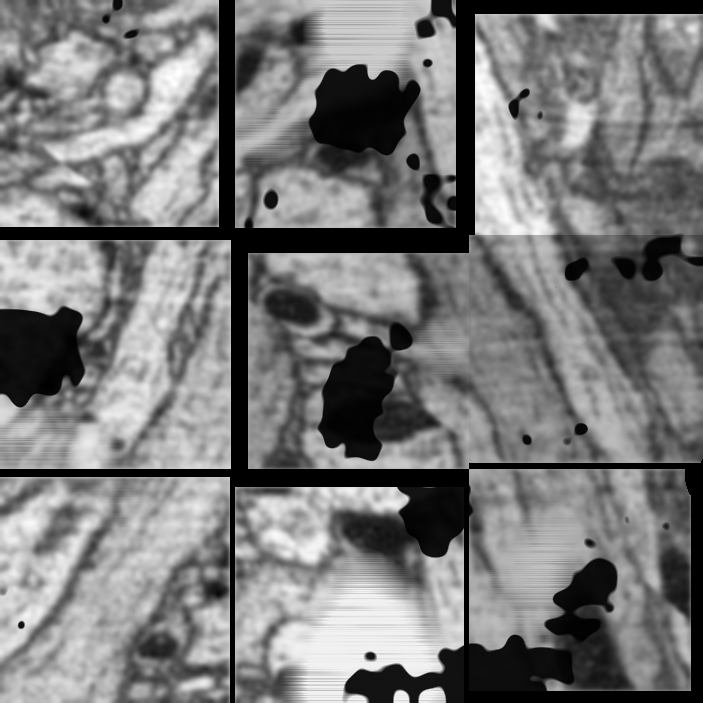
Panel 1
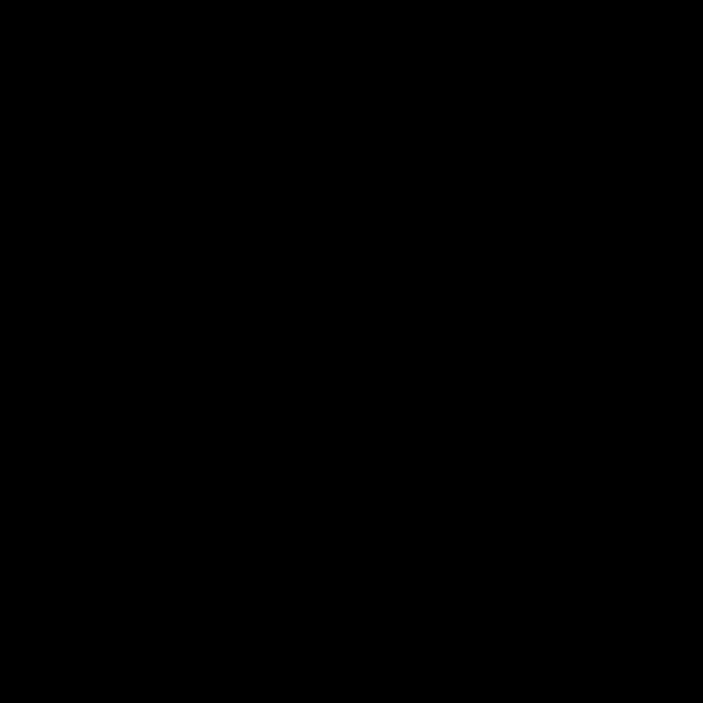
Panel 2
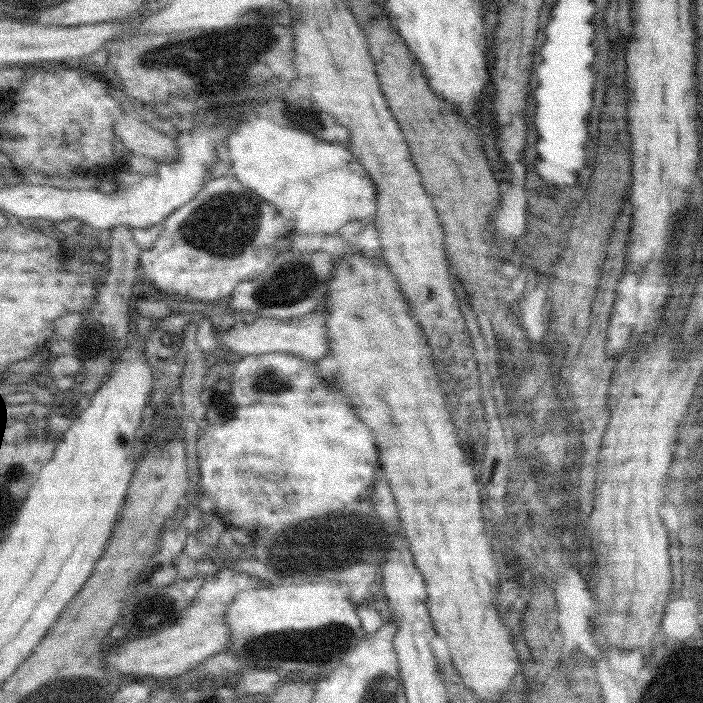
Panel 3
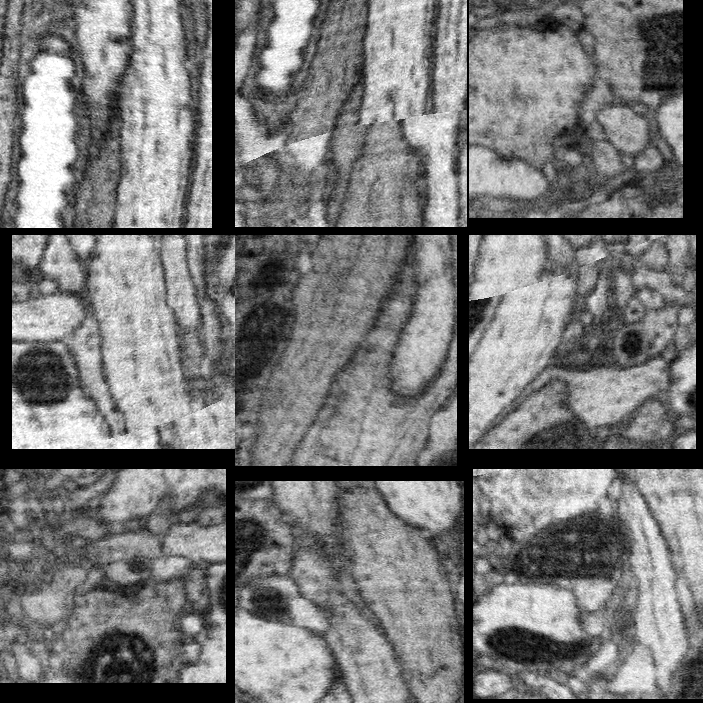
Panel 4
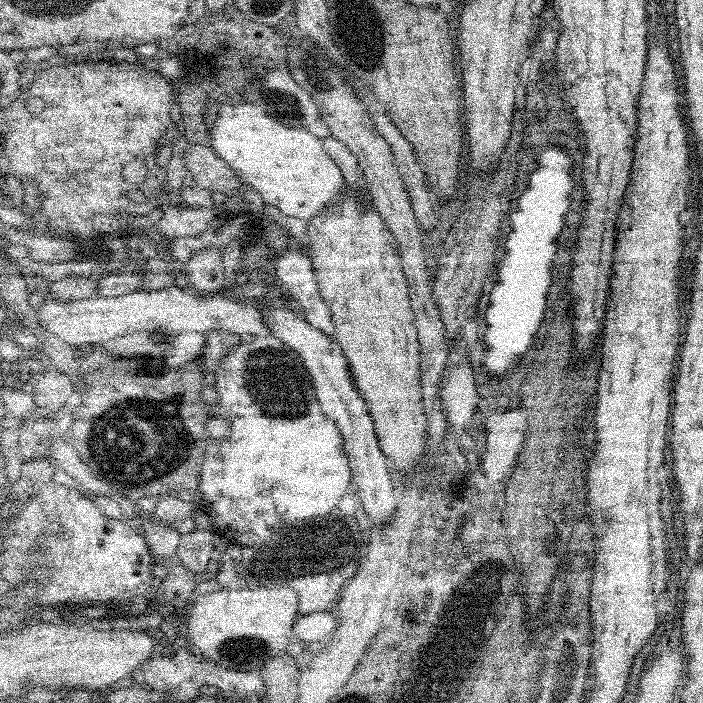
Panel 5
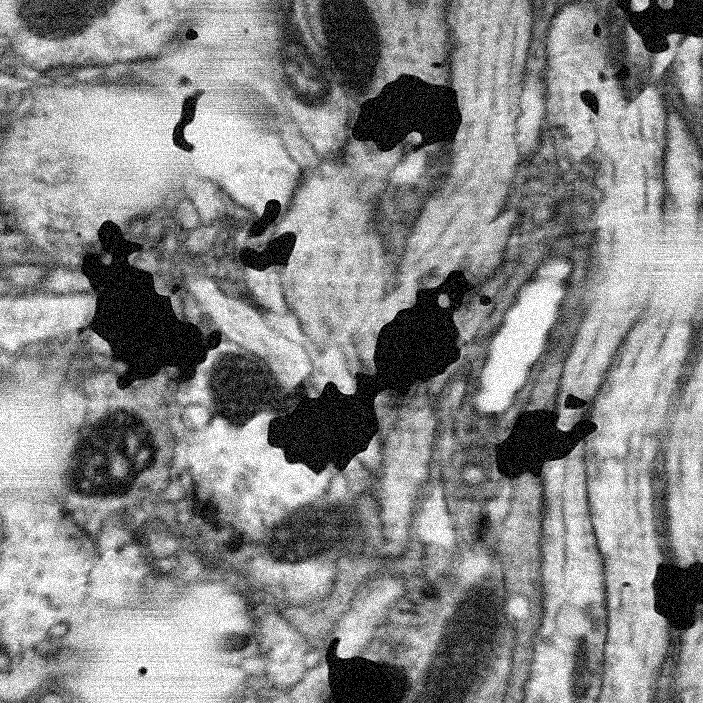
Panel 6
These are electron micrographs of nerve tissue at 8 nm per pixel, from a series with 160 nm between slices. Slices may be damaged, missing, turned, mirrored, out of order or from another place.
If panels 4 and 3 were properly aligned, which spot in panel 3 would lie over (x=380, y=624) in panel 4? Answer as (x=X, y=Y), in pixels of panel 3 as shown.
(x=396, y=136)

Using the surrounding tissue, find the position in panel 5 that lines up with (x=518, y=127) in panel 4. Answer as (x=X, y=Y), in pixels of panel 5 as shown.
(x=87, y=156)

